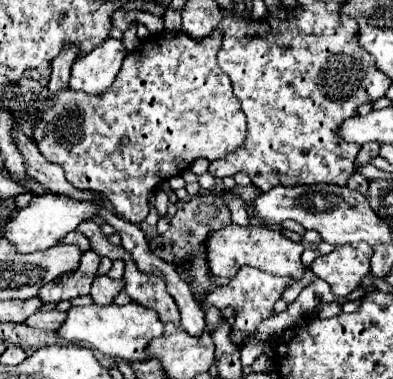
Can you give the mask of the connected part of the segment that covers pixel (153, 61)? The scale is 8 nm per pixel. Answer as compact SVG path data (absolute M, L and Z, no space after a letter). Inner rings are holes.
M162 30L158 34L152 34L148 40L144 40L134 52L130 52L126 58L124 58L124 64L114 80L114 84L102 92L102 94L96 94L96 96L86 96L86 104L84 106L84 92L80 90L72 90L72 88L62 88L60 92L56 92L54 96L46 96L44 100L38 102L36 110L34 110L34 120L32 120L32 138L40 150L40 154L52 162L52 164L58 164L62 166L64 170L64 176L66 180L78 188L78 190L92 190L92 192L100 192L102 196L106 196L112 206L116 208L116 212L128 220L128 222L134 222L134 224L140 224L146 220L148 216L148 196L154 192L154 188L166 180L170 180L172 176L184 172L190 168L190 164L196 160L196 158L206 158L206 160L216 160L220 156L226 156L228 152L232 152L232 148L238 148L240 146L240 140L244 140L244 132L246 132L246 120L244 120L244 112L240 108L240 102L236 100L234 92L232 92L232 82L228 80L228 74L224 74L216 62L216 54L220 50L220 44L222 44L222 36L218 30L212 32L212 36L204 38L204 40L192 40L190 36L186 36L184 32L168 32L168 30ZM126 136L128 138L128 144L120 144L120 138Z

